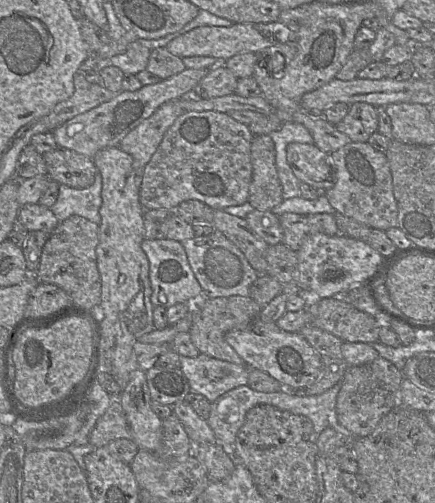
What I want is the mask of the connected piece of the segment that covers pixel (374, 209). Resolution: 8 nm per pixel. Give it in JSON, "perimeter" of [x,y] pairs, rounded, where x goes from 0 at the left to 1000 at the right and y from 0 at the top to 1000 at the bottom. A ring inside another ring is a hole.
{"perimeter":[[[805,282],[759,306],[770,330],[772,362],[747,380],[761,410],[779,423],[848,453],[890,459],[915,447],[915,410],[903,384],[901,350],[885,304],[862,298],[846,282]]]}

